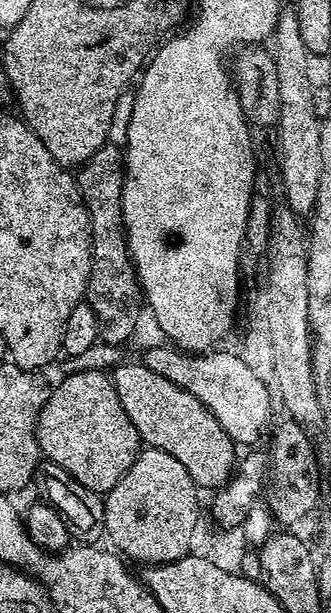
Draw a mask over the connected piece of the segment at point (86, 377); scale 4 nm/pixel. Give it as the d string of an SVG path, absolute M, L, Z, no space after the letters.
M75 369L71 374L60 383L59 386L52 388L47 394L47 402L43 404L43 410L39 412L39 421L35 425L35 438L39 444L40 454L46 460L53 462L57 467L61 467L65 471L69 471L69 475L73 475L73 479L77 479L77 483L81 483L81 487L89 487L89 491L100 495L106 495L110 489L117 487L117 483L121 479L121 475L125 475L125 471L129 471L129 467L133 467L135 456L141 452L141 440L138 435L137 428L129 421L128 415L125 413L124 407L121 405L121 399L117 395L112 378L101 369Z

